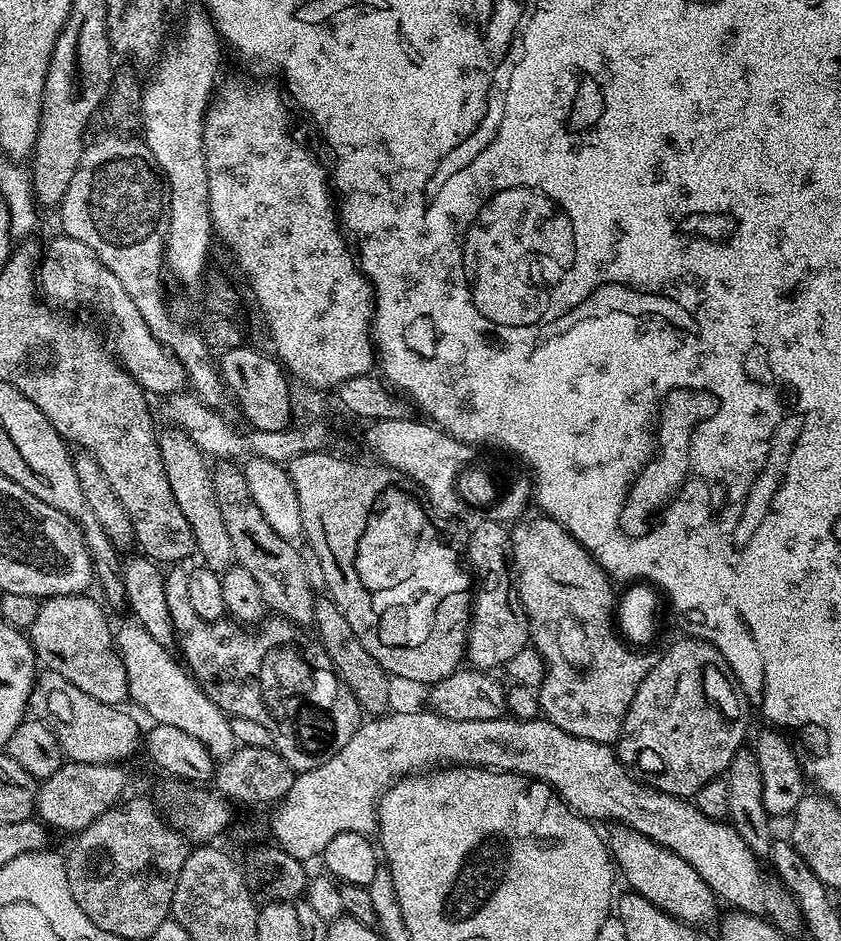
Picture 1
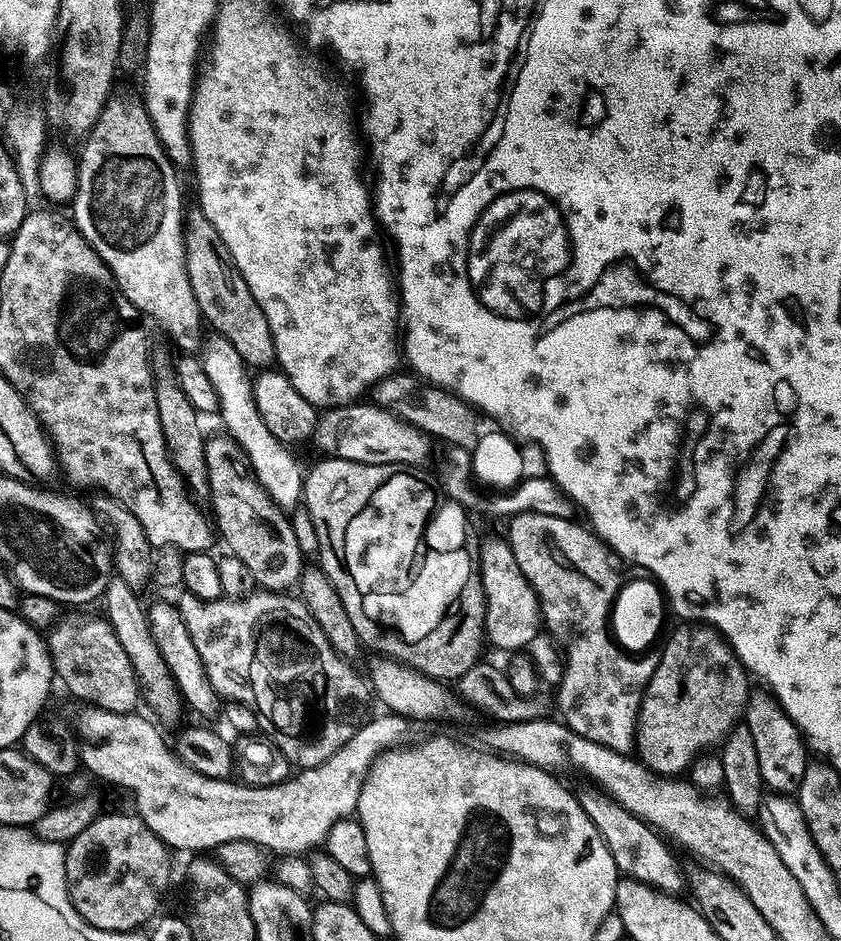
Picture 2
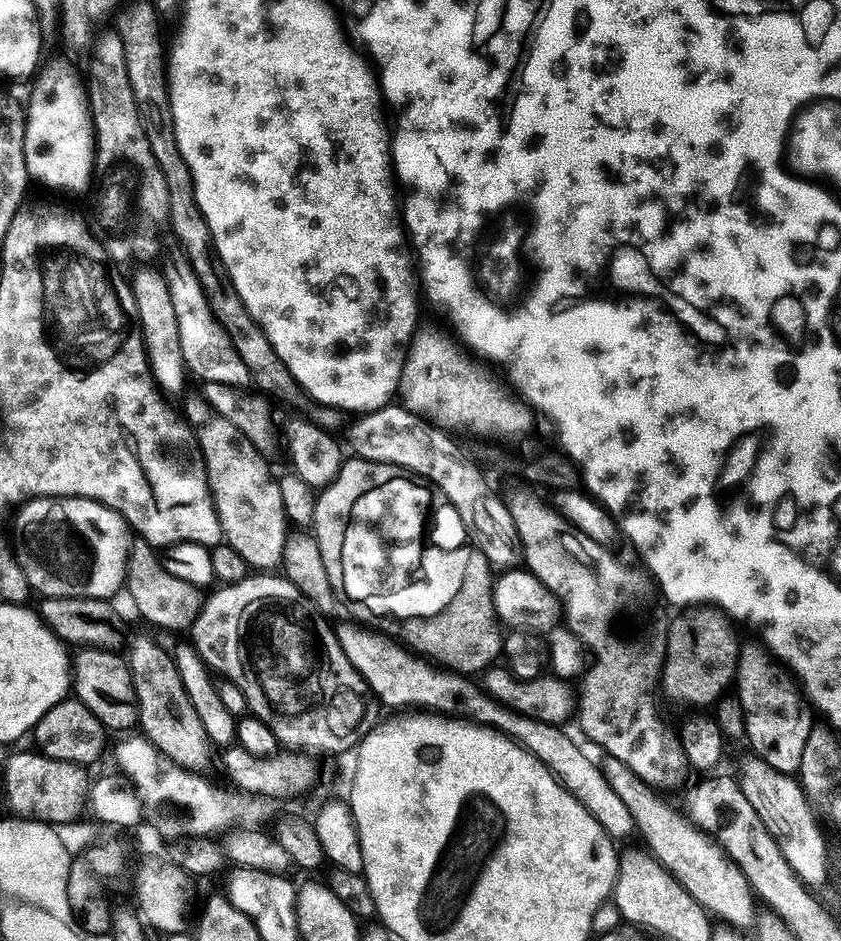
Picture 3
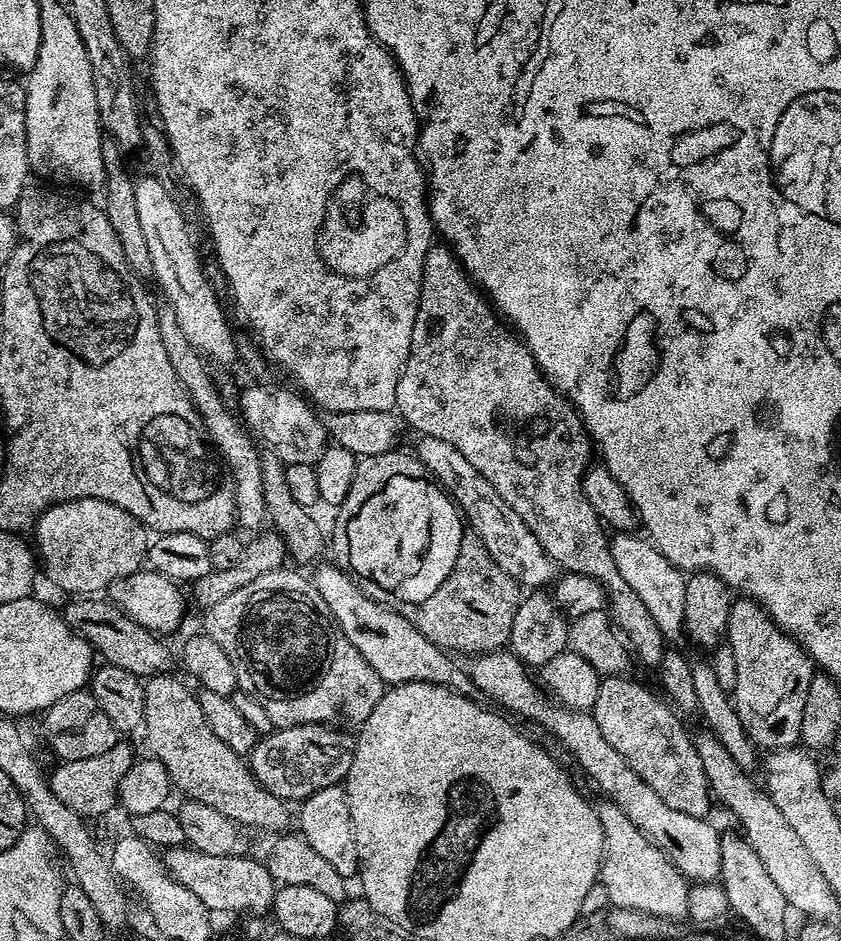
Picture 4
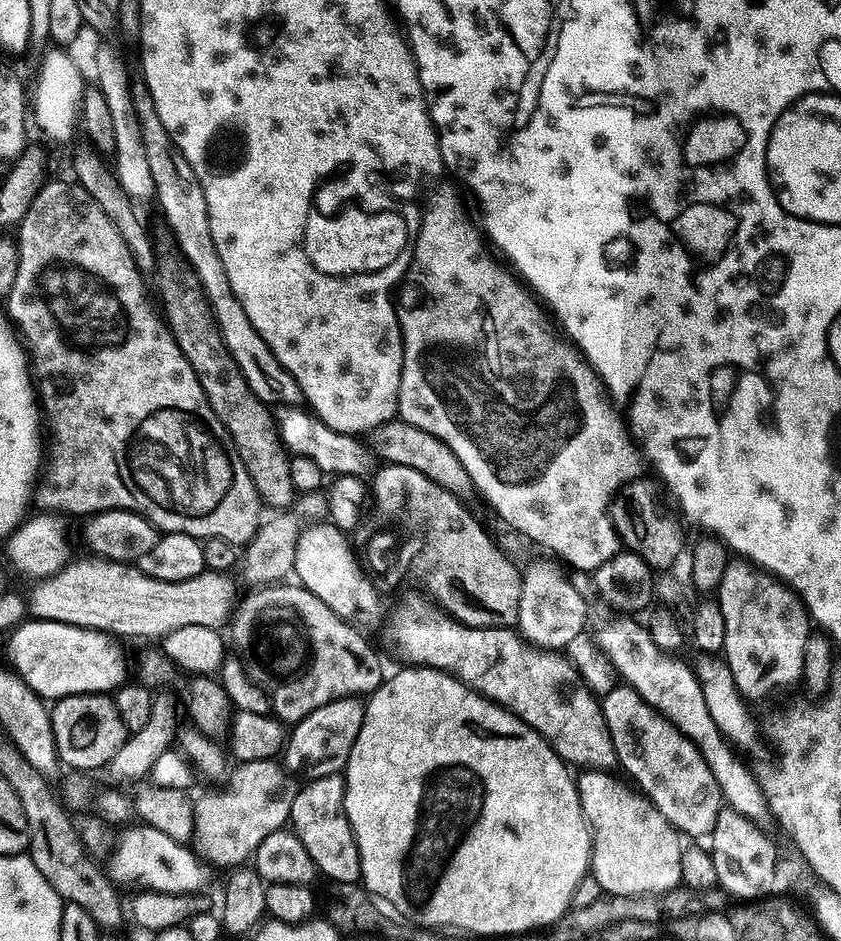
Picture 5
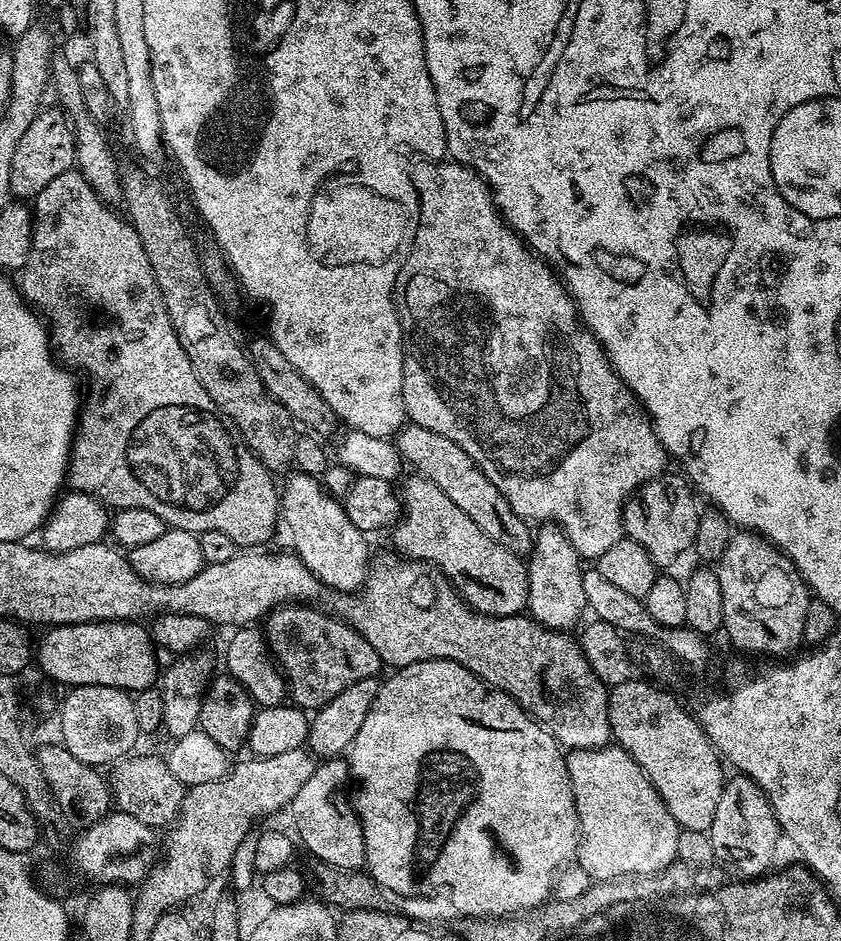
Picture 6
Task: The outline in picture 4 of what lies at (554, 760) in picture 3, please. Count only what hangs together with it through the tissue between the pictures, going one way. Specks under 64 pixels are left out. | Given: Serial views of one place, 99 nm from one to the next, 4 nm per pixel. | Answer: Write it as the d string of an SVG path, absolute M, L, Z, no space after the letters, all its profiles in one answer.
M332 562L323 564L315 569L316 573L311 573L312 583L315 584L318 594L322 594L322 602L330 606L330 614L336 619L342 634L346 634L354 650L358 650L358 654L362 654L362 658L366 658L366 662L374 666L374 674L378 674L378 678L382 678L385 685L430 682L453 688L464 696L472 696L476 692L467 671L461 665L459 668L445 649L439 648L434 641L427 640L409 620L402 618L402 614L398 614L387 604L374 602L365 592L358 590L345 569Z

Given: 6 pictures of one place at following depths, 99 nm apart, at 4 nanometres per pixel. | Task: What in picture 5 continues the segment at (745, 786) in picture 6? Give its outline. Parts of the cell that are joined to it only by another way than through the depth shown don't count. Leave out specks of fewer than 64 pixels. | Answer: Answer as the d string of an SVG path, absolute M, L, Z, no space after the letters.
M721 807L710 837L710 851L717 885L729 897L740 902L755 902L771 897L779 882L776 873L776 848L764 834L765 829L753 823L733 808Z

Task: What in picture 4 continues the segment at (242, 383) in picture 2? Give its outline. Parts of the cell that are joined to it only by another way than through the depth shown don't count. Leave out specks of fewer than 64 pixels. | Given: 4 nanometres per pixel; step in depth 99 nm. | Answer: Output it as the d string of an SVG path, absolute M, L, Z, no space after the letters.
M144 176L135 181L135 209L138 210L139 225L142 226L146 247L150 250L152 276L164 290L167 305L178 314L178 322L186 333L186 338L196 347L200 355L220 364L228 364L238 356L238 340L232 337L232 328L224 317L217 289L206 278L205 261L200 260L200 252L192 241L188 220L180 209L180 204L168 193L168 188L152 176Z

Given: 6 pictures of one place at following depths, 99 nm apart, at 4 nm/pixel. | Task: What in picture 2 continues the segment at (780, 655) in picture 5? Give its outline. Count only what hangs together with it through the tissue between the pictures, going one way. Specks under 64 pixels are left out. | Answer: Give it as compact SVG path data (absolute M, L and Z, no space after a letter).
M753 691L744 708L743 723L754 734L754 747L758 749L758 770L762 770L765 789L776 794L796 794L800 791L800 779L810 763L810 752L805 737L786 714L771 691Z

